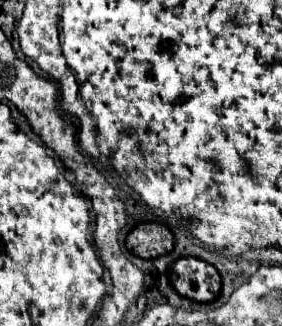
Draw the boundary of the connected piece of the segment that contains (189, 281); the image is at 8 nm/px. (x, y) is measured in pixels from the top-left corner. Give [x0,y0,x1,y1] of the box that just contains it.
[170,258,222,302]

